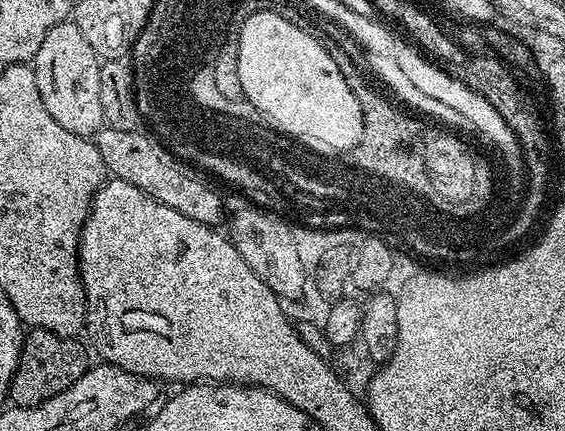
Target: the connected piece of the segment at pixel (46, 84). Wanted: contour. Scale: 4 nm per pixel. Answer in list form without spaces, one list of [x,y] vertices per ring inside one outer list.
[[[64,21],[53,25],[49,33],[45,33],[45,41],[41,41],[41,49],[37,49],[33,60],[37,77],[37,93],[41,93],[41,101],[45,101],[45,109],[49,109],[49,117],[69,129],[69,133],[77,133],[84,137],[94,137],[103,130],[105,124],[101,113],[101,60],[96,55],[89,41],[77,29],[74,21]]]

